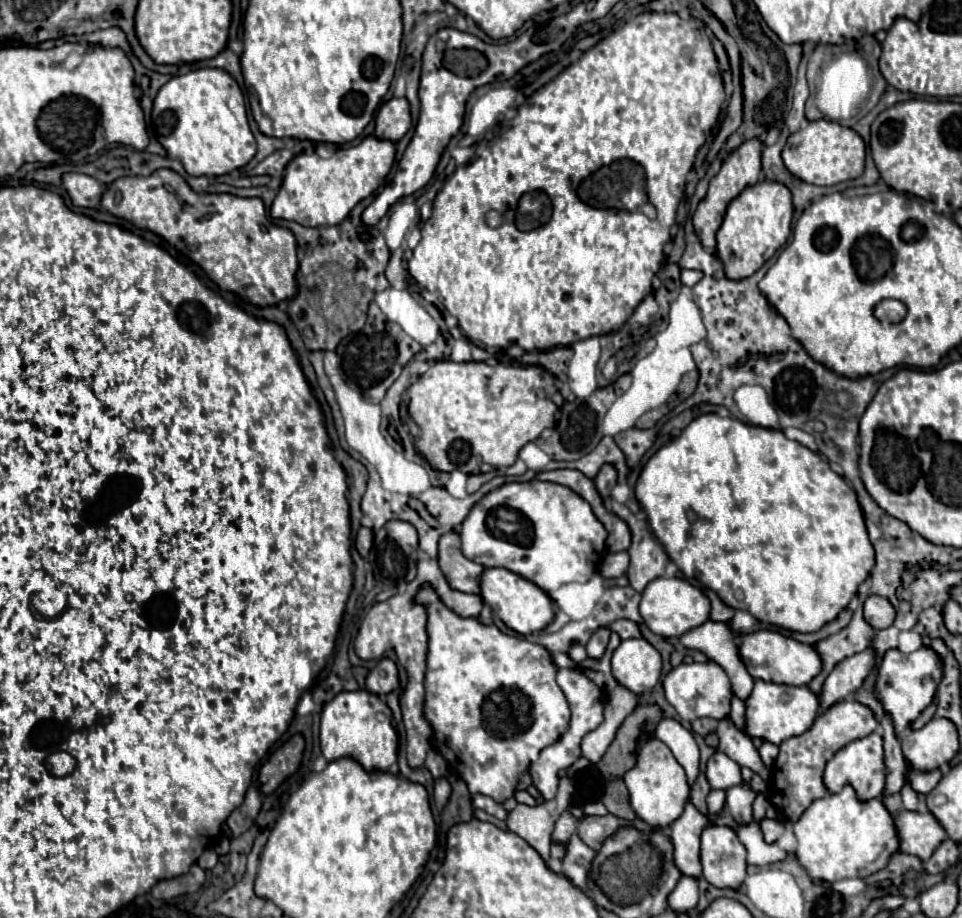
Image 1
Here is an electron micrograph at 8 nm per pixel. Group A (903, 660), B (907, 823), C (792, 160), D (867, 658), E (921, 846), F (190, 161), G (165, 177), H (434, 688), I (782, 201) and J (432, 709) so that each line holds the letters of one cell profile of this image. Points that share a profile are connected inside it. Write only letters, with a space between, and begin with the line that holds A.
A
B E
C
D
F
G
H J
I

